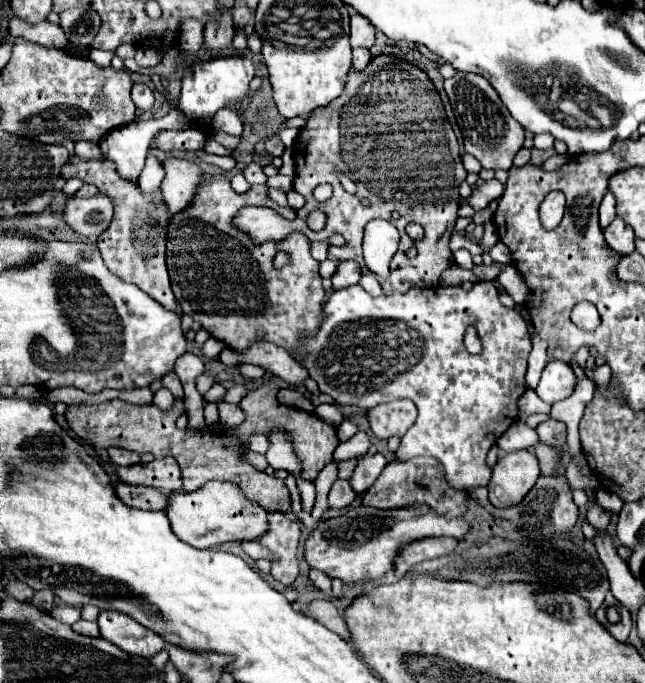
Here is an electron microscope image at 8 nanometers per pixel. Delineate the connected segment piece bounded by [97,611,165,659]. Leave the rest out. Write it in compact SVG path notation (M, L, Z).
M101 611L97 625L103 639L111 641L129 655L151 659L161 649L165 649L165 641L157 633L141 627L137 621L129 619L129 615L121 615L117 611Z

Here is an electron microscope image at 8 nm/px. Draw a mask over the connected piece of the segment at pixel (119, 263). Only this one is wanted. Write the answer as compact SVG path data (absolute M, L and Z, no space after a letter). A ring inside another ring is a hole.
M75 157L75 163L65 165L61 169L61 175L65 179L79 177L85 183L93 183L95 187L99 187L101 193L111 195L113 205L115 205L115 215L113 215L109 229L103 231L97 241L97 247L99 247L101 257L107 263L109 271L113 271L127 283L141 287L147 295L157 299L157 303L161 303L165 309L177 311L177 301L173 297L169 273L167 273L167 265L165 265L165 229L167 229L167 221L169 221L171 213L167 211L161 195L157 195L155 203L147 203L145 197L139 193L137 183L129 183L129 181L121 179L115 171L115 165L109 159L83 161L83 159Z

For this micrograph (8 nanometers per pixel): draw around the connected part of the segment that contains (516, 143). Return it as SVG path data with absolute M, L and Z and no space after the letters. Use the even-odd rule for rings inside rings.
M457 71L451 79L445 79L445 93L461 129L465 151L471 153L483 169L511 169L513 157L523 147L523 127L511 117L491 83L477 73Z

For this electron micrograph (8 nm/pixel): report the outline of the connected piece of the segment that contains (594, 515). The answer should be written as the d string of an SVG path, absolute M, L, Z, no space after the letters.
M595 505L595 507L591 507L587 511L587 523L591 527L595 527L597 531L601 531L601 529L605 529L609 525L609 513L605 509L601 509L599 505Z

